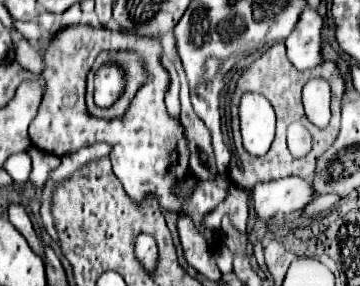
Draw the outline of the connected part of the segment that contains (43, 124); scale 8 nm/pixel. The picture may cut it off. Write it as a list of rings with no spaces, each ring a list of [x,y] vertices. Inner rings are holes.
[[[71,26],[53,36],[49,46],[45,48],[45,70],[39,74],[45,80],[45,92],[39,104],[39,112],[29,126],[29,138],[35,148],[45,150],[55,156],[65,156],[77,152],[83,146],[93,142],[107,142],[111,146],[111,164],[117,178],[121,178],[127,194],[141,202],[145,200],[147,192],[153,192],[159,198],[163,210],[187,210],[193,222],[207,234],[207,242],[215,248],[217,232],[209,232],[201,220],[207,212],[211,212],[225,196],[227,196],[227,180],[197,180],[197,188],[189,200],[179,200],[171,194],[171,186],[179,180],[191,176],[189,170],[189,150],[187,140],[183,134],[183,126],[179,120],[173,120],[167,114],[163,96],[169,88],[169,74],[161,66],[161,40],[159,38],[139,38],[131,32],[111,32],[107,28],[93,28],[93,26]],[[103,50],[131,50],[135,52],[145,68],[147,68],[147,82],[139,86],[131,106],[123,114],[123,118],[106,120],[95,118],[87,112],[85,106],[85,84],[87,72],[91,70],[95,58]]]

